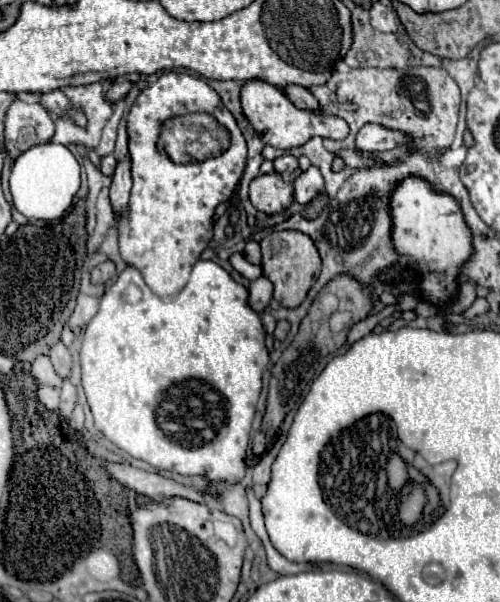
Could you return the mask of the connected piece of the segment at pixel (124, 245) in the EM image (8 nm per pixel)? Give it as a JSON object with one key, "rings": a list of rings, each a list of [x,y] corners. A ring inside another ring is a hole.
{"rings":[[[174,71],[164,73],[156,83],[140,91],[128,115],[128,135],[134,185],[128,213],[114,215],[120,255],[128,265],[134,265],[142,273],[146,285],[158,297],[170,297],[182,291],[190,279],[192,265],[212,241],[214,211],[232,195],[246,167],[246,141],[232,113],[222,105],[218,93],[206,81]],[[196,111],[208,111],[232,133],[230,149],[204,163],[176,165],[156,151],[160,125],[164,119]]]}

